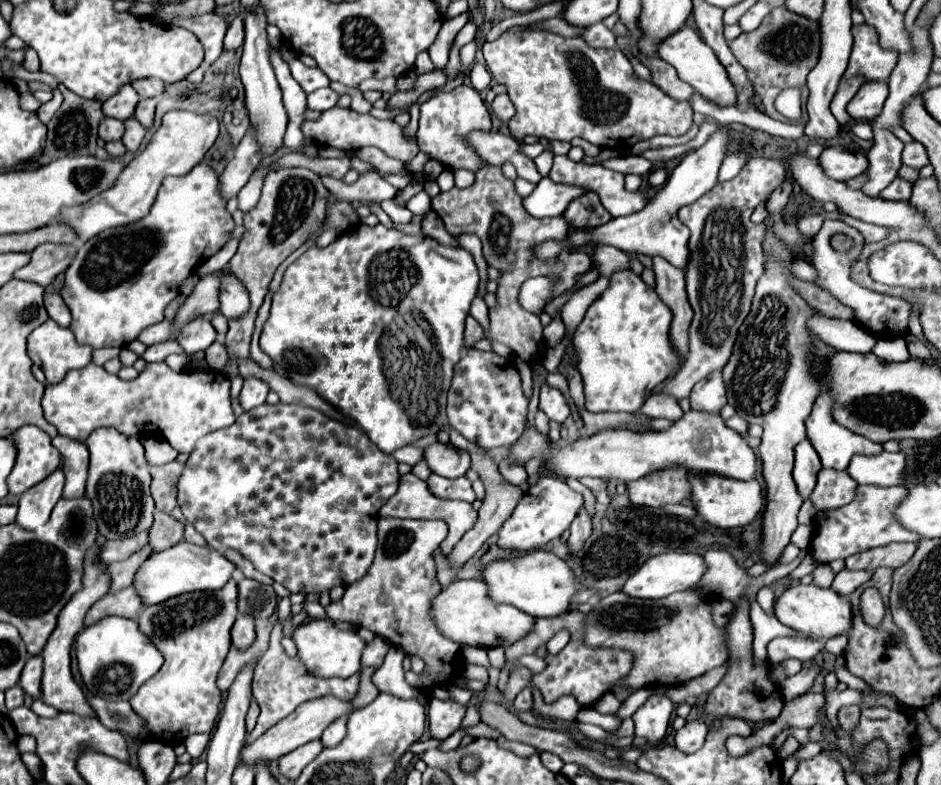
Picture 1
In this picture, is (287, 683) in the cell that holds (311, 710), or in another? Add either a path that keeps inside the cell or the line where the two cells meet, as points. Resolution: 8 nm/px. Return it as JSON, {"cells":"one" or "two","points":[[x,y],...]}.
{"cells":"two","points":[[273,727],[282,719],[288,717],[288,715],[291,715],[306,701],[328,695],[336,696],[341,700],[350,700]]}

